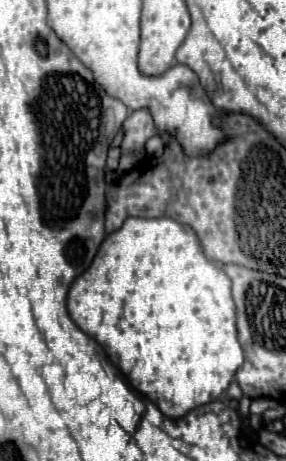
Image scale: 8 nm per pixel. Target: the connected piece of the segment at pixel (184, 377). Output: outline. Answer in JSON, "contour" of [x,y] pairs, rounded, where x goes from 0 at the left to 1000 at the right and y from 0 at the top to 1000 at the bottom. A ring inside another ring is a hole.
{"contour":[[[448,471],[413,501],[399,501],[392,510],[378,510],[357,523],[322,575],[280,601],[266,601],[266,610],[252,610],[231,657],[238,657],[238,679],[245,679],[252,696],[294,722],[308,722],[329,740],[343,740],[350,753],[364,757],[364,766],[378,766],[378,779],[392,783],[392,792],[406,792],[441,813],[455,835],[469,844],[483,844],[497,857],[510,857],[531,874],[545,874],[552,887],[594,909],[643,905],[643,896],[657,896],[664,887],[720,879],[741,866],[769,861],[797,844],[804,826],[818,822],[832,796],[853,783],[853,766],[846,766],[846,753],[839,753],[832,731],[825,731],[825,666],[818,666],[818,653],[811,653],[811,640],[804,640],[804,605],[797,605],[797,597],[776,588],[769,575],[720,562],[720,553],[706,549],[706,536],[692,527],[692,514],[685,514],[671,492],[636,488],[636,484],[622,484],[608,475],[587,475],[587,471],[552,471],[552,475]]]}

